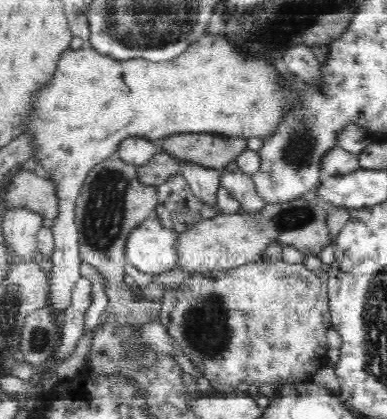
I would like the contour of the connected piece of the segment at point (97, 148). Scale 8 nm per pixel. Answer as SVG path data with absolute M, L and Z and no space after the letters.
M206 33L206 36L202 34L202 38L198 38L196 42L192 42L190 46L186 48L182 52L182 54L178 54L175 58L172 58L171 60L168 60L168 62L154 62L154 61L148 61L145 60L144 58L128 58L126 60L118 60L115 59L114 57L109 57L108 55L99 53L97 50L94 50L92 46L83 46L80 49L71 49L66 50L66 54L62 54L62 62L58 62L58 74L54 74L54 80L50 81L50 84L46 86L46 90L38 90L38 98L34 96L34 104L32 104L32 107L34 108L34 112L29 114L29 122L28 125L25 126L25 132L31 132L31 134L26 134L30 135L31 137L31 144L33 144L33 148L35 148L35 151L32 153L32 160L38 160L39 167L36 169L37 172L41 173L42 176L44 176L46 179L50 179L52 182L56 183L56 191L57 191L57 198L60 198L60 212L57 214L57 217L53 220L53 225L51 226L51 229L53 230L54 233L54 252L52 252L51 256L51 261L53 264L52 271L51 271L51 286L49 289L49 299L50 299L50 304L49 307L54 311L54 314L56 315L56 318L60 321L62 320L63 312L70 306L71 300L72 300L72 294L75 288L75 284L78 283L78 280L81 278L80 276L80 266L82 266L82 261L81 258L79 257L79 240L78 240L78 235L79 235L79 230L77 229L77 224L75 221L75 208L77 206L77 200L78 200L78 194L80 194L80 190L82 190L83 183L86 180L86 176L88 176L88 172L96 166L99 162L102 162L103 160L108 160L108 158L113 158L115 157L115 153L118 150L118 146L122 140L126 140L126 138L130 136L137 136L138 138L144 138L148 139L150 141L156 142L158 139L166 138L172 134L184 134L184 133L218 133L218 134L223 134L223 135L228 135L231 137L242 137L245 139L248 139L250 137L268 137L269 134L276 133L277 126L281 124L282 117L284 116L284 112L286 112L286 108L288 108L288 102L290 102L290 96L286 94L286 92L282 92L280 88L278 88L278 70L274 68L274 66L270 66L266 60L248 60L246 58L246 54L240 54L240 50L236 50L224 36L210 36L210 33Z

